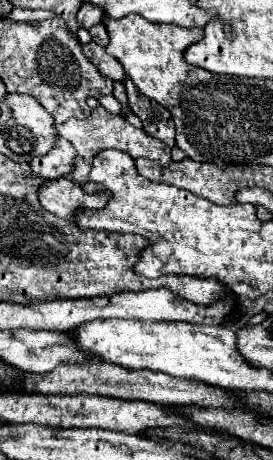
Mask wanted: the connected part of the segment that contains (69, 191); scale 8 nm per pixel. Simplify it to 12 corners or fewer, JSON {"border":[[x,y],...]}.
{"border":[[74,180],[38,190],[44,210],[72,222],[76,210],[100,210],[108,194],[86,194]]}

